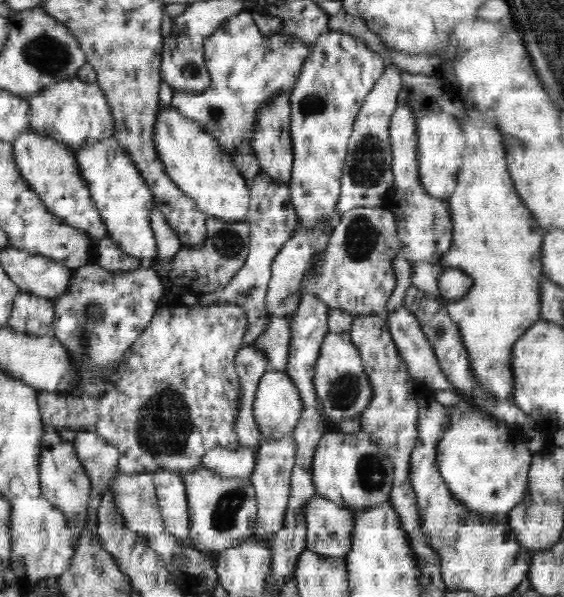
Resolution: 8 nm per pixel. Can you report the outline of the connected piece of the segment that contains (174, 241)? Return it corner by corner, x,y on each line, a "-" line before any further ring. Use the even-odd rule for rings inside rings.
158,207
152,208
149,212
149,223
151,224
157,244
157,256
155,260
166,264
180,250
182,246
180,239
177,238
177,235
173,232
172,227
169,226
168,221

